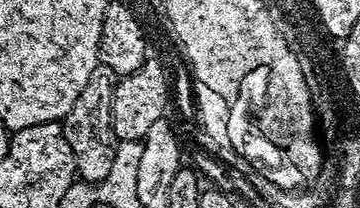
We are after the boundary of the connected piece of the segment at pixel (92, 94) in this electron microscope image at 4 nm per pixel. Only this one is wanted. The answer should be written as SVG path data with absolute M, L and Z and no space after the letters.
M100 63L92 71L92 75L88 75L88 83L84 83L80 99L72 103L72 111L68 111L68 115L61 122L64 139L68 139L68 147L72 147L77 176L87 183L103 181L112 171L116 144L112 119L112 95L115 84L116 74Z

